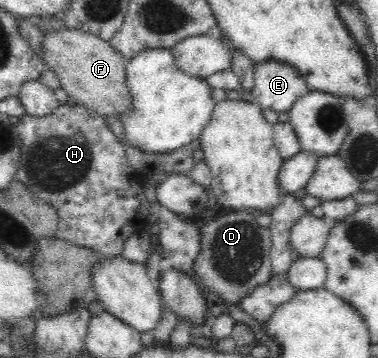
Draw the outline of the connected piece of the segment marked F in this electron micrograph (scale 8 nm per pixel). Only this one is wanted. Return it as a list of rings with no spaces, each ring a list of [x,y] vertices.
[[[63,28],[43,35],[43,61],[51,68],[61,82],[61,87],[69,95],[73,104],[86,107],[103,118],[116,117],[133,111],[132,96],[127,86],[126,60],[111,44],[96,35]]]

